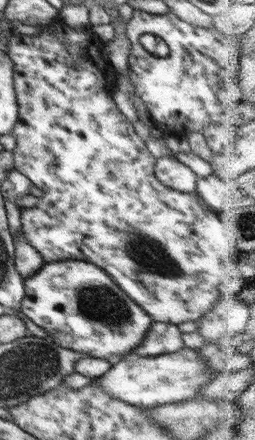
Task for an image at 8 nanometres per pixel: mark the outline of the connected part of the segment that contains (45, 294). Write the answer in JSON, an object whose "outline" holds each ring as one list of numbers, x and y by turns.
{"outline":[[73,259,44,262,33,275,24,279,24,288,21,311,47,332,50,341,112,363,129,358,154,322,105,270,89,262]]}

